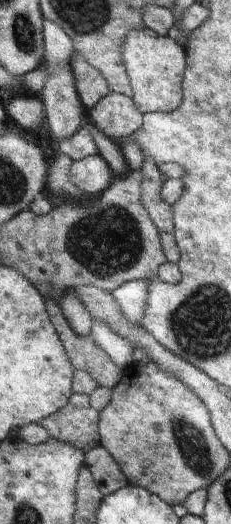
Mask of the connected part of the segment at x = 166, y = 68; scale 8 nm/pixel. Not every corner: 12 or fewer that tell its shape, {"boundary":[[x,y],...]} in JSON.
{"boundary":[[169,36],[123,45],[141,114],[179,106],[186,52]]}

